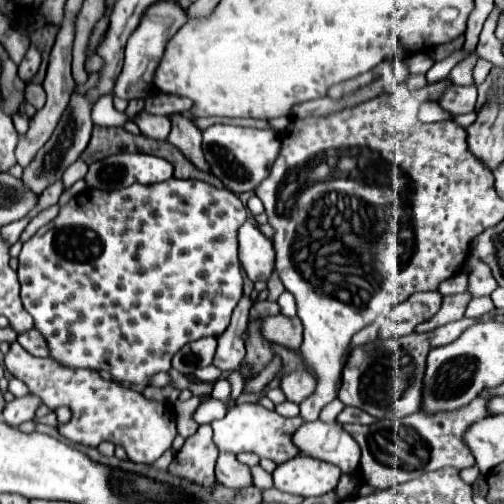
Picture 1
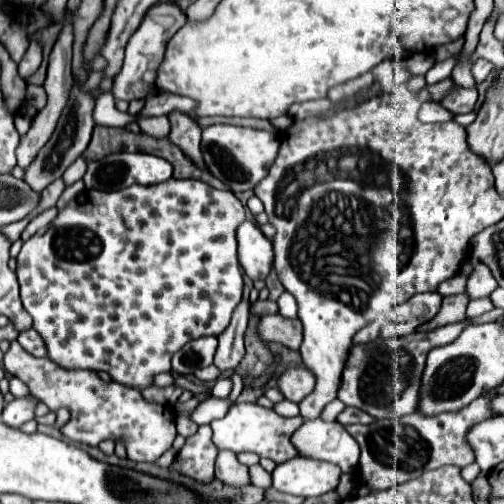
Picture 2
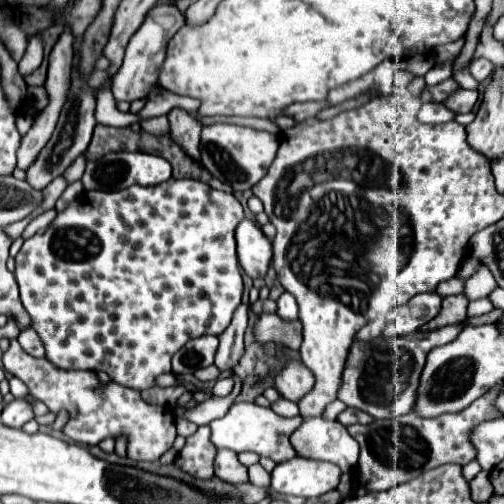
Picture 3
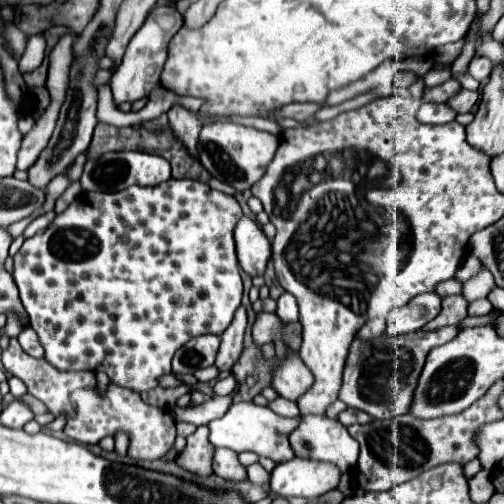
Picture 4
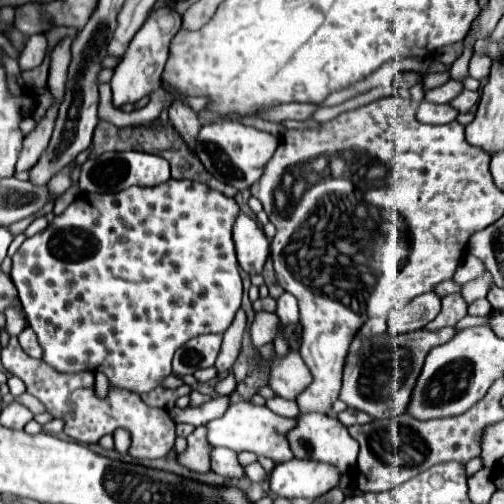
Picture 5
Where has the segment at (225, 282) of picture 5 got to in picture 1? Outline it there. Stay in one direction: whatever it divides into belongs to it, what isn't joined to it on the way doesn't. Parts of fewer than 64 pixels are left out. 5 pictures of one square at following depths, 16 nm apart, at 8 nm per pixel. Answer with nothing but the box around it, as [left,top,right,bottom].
[18,178,246,384]

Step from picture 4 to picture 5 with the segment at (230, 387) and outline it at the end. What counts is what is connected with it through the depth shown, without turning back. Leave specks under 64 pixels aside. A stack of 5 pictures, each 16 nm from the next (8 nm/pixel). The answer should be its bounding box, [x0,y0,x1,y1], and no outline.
[215,374,236,396]

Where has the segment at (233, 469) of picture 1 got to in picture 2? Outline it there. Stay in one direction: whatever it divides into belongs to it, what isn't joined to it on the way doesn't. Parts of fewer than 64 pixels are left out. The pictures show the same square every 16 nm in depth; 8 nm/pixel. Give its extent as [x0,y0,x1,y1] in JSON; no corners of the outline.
[216,450,250,488]

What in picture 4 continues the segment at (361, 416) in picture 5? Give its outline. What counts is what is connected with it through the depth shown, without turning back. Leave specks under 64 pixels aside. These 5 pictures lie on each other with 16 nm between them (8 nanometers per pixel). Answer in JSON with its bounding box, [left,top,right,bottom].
[338,408,372,426]

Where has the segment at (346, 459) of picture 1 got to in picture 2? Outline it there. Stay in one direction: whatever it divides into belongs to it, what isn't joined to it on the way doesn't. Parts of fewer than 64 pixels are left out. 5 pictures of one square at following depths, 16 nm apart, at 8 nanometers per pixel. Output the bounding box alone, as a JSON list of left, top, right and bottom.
[292,418,360,472]

